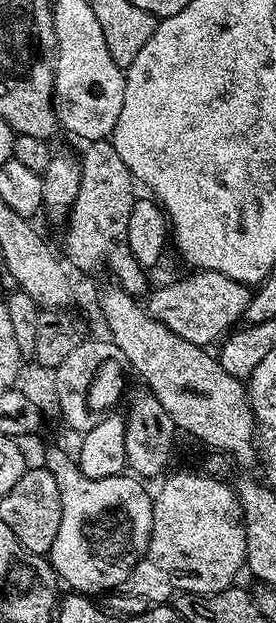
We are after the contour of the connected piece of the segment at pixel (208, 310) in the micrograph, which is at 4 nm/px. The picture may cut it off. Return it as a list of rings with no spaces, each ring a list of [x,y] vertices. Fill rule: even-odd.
[[[197,269],[189,274],[193,275],[159,288],[153,296],[150,294],[147,310],[160,323],[167,325],[171,333],[183,337],[183,341],[208,348],[209,343],[216,344],[238,322],[237,318],[240,320],[244,316],[249,307],[251,291],[246,284],[223,277],[223,273]]]

